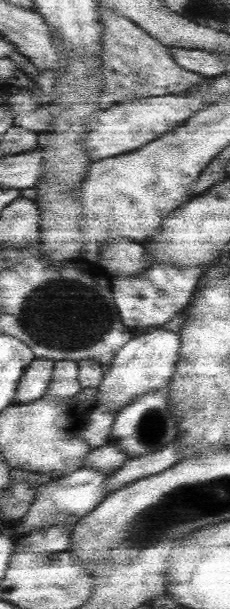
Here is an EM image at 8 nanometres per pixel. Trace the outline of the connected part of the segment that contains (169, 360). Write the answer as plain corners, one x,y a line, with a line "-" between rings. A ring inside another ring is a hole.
152,330
150,334
131,338
105,368
102,380
97,386
96,403
113,412
120,411
140,396
168,385
178,362
180,338
180,334
172,330

